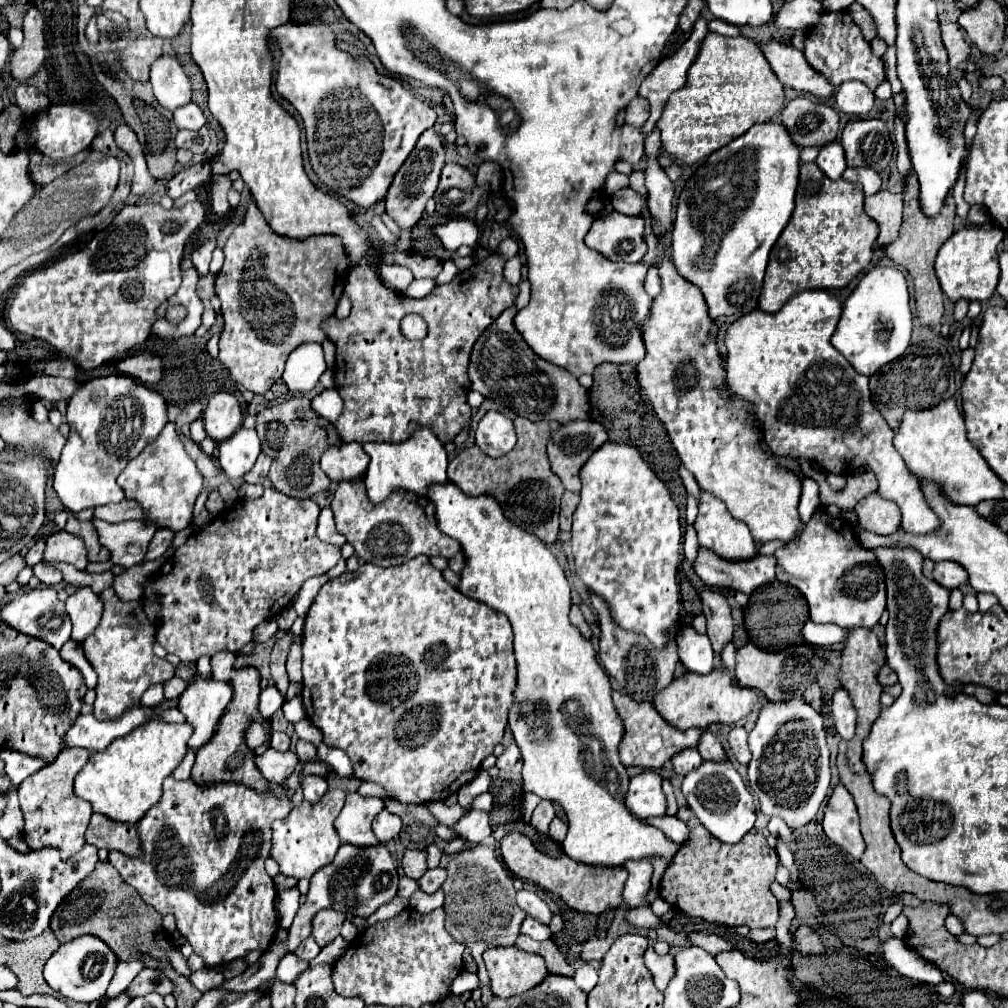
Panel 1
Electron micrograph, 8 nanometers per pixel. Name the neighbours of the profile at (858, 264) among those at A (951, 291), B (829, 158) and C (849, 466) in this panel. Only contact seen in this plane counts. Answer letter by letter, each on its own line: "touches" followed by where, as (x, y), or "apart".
A: apart
B: touches (824, 173)
C: touches (788, 299)

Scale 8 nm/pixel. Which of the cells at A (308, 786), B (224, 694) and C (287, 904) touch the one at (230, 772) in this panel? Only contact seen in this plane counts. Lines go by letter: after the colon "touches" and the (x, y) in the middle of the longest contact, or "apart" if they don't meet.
A: apart
B: touches (223, 712)
C: apart

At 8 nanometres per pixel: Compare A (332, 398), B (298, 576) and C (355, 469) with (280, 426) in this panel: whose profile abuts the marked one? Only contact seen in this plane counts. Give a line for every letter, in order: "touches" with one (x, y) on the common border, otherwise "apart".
A: touches (317, 412)
B: touches (289, 495)
C: touches (321, 466)

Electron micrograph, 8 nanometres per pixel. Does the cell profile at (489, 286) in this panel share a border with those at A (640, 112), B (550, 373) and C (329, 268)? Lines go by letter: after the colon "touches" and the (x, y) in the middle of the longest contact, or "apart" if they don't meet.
A: apart
B: touches (475, 342)
C: touches (321, 324)

